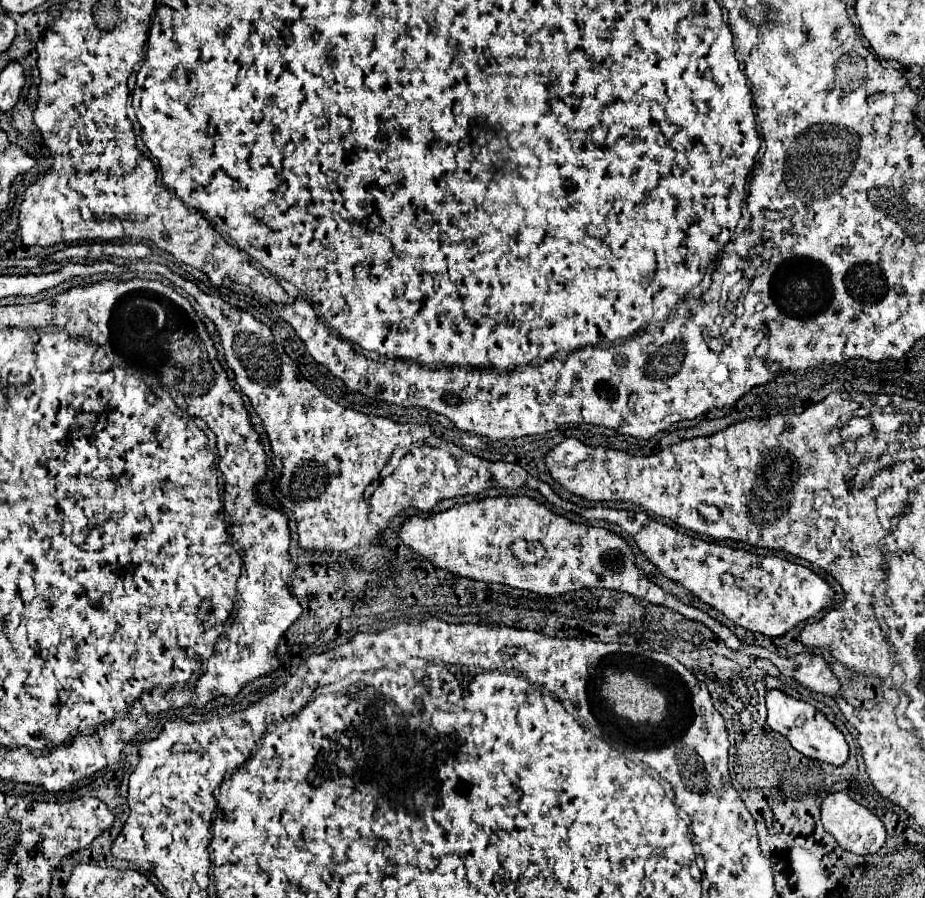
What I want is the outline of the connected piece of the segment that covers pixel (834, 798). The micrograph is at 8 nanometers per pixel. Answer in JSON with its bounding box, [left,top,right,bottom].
[822,792,886,854]

